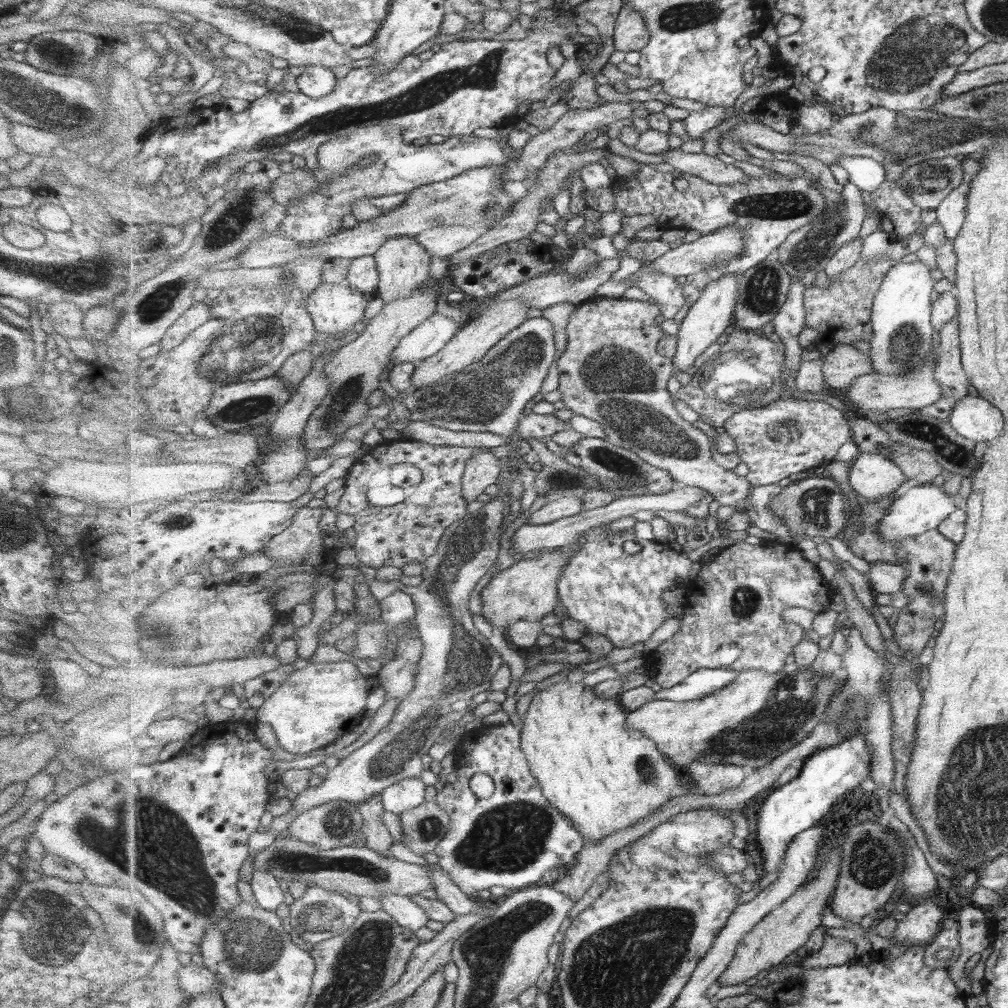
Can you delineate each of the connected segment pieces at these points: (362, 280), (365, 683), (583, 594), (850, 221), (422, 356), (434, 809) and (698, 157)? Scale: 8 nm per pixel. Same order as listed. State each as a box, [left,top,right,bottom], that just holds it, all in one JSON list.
[[345,255,380,298],[257,662,371,754],[559,532,702,648],[778,180,867,288],[392,314,462,362],[400,800,451,856],[663,150,752,184]]

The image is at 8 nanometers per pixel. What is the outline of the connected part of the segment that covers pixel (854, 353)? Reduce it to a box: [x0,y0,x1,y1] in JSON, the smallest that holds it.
[823,344,874,389]

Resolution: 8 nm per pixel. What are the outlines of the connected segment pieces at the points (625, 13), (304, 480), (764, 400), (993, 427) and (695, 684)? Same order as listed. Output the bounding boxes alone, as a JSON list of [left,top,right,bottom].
[[613,6,651,53],[243,475,314,503],[677,328,785,428],[948,395,1006,443],[655,669,739,702]]

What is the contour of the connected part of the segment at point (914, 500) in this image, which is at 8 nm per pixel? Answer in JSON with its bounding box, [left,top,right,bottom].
[879,484,964,542]

